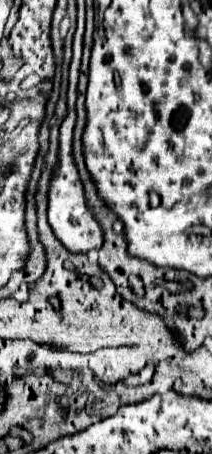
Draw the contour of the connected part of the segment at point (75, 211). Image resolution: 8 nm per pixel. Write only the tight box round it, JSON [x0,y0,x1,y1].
[49,109,103,253]

